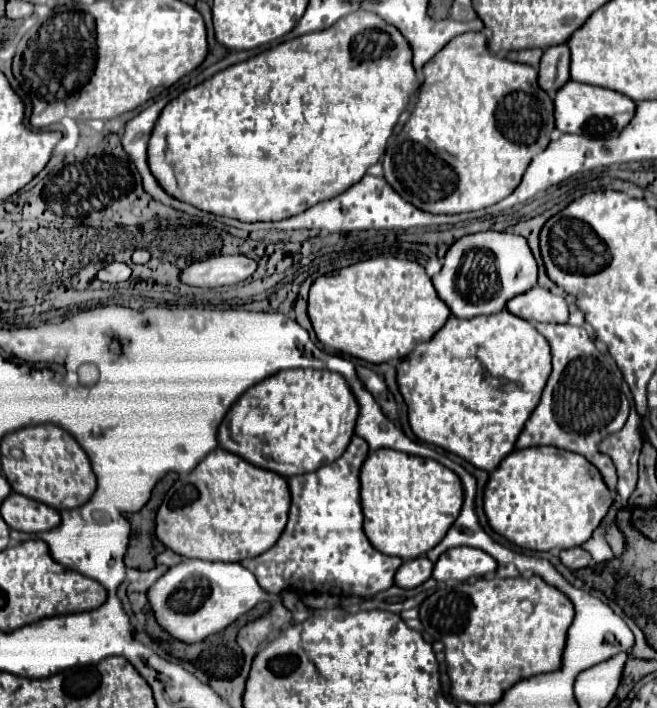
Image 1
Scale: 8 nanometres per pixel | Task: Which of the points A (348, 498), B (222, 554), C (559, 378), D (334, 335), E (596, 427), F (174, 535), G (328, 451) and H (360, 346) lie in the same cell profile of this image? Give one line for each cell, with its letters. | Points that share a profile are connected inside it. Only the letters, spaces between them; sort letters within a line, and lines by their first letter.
A
B F
C E
D H
G

